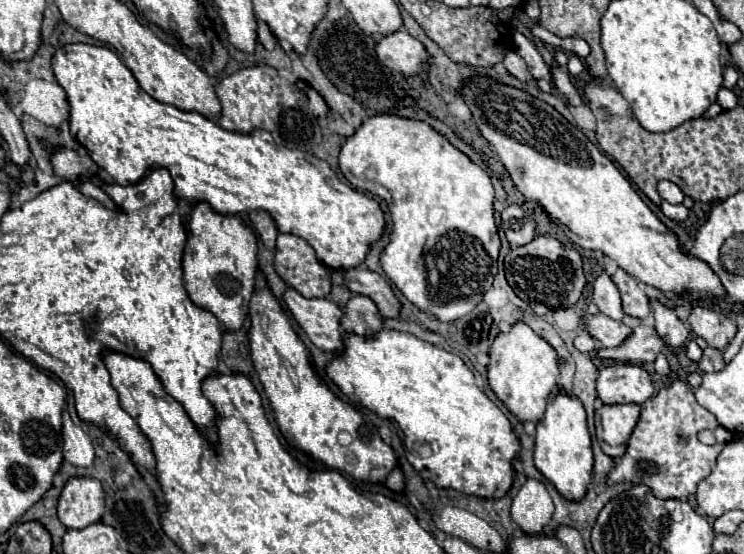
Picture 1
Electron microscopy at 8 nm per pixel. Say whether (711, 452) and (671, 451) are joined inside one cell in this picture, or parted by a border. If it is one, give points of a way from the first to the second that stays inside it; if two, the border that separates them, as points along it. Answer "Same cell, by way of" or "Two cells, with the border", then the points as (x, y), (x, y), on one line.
Same cell, by way of (691, 447)

